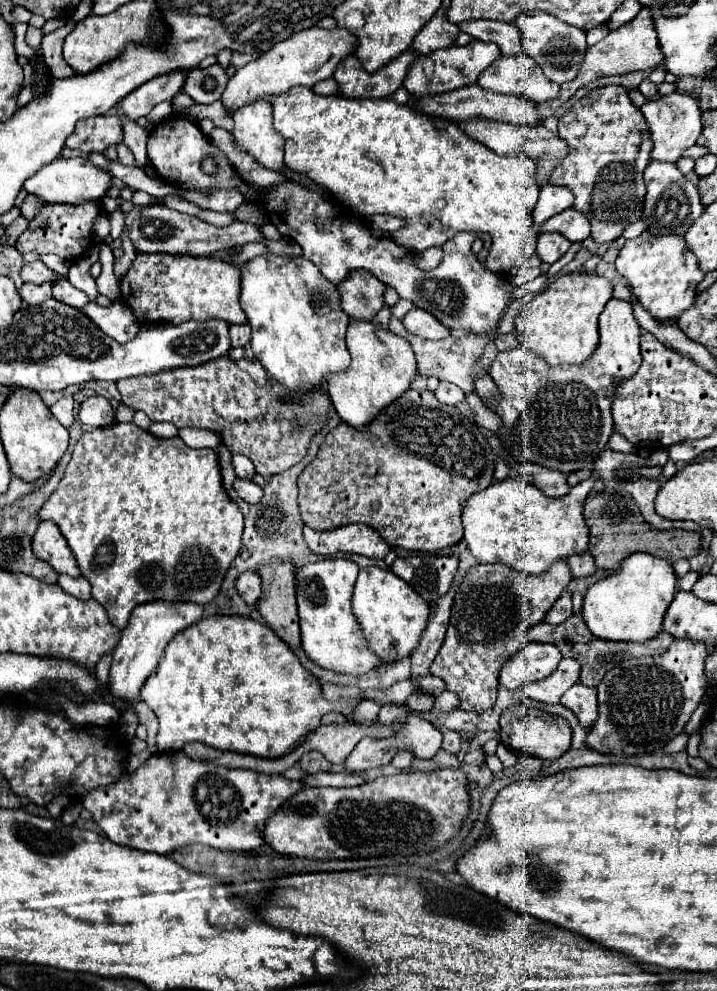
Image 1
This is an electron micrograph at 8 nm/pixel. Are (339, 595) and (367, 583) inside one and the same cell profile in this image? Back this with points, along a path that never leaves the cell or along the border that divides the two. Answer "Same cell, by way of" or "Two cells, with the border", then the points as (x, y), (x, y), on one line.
Two cells, with the border (361, 569), (353, 589), (351, 599), (352, 614), (356, 617), (356, 622), (359, 624), (370, 650), (384, 663)

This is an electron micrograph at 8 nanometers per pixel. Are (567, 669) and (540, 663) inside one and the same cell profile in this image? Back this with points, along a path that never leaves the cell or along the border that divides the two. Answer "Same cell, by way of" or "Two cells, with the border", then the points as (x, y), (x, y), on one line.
Two cells, with the border (523, 689), (524, 686), (532, 682), (537, 682), (550, 676), (556, 670), (563, 657)

